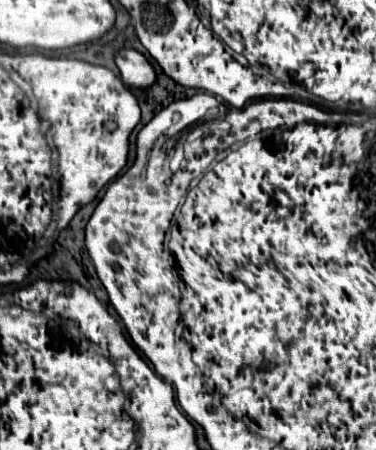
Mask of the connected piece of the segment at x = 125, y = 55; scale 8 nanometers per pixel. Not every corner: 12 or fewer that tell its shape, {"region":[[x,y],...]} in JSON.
{"region":[[120,50],[116,64],[122,82],[150,88],[158,80],[144,54]]}

